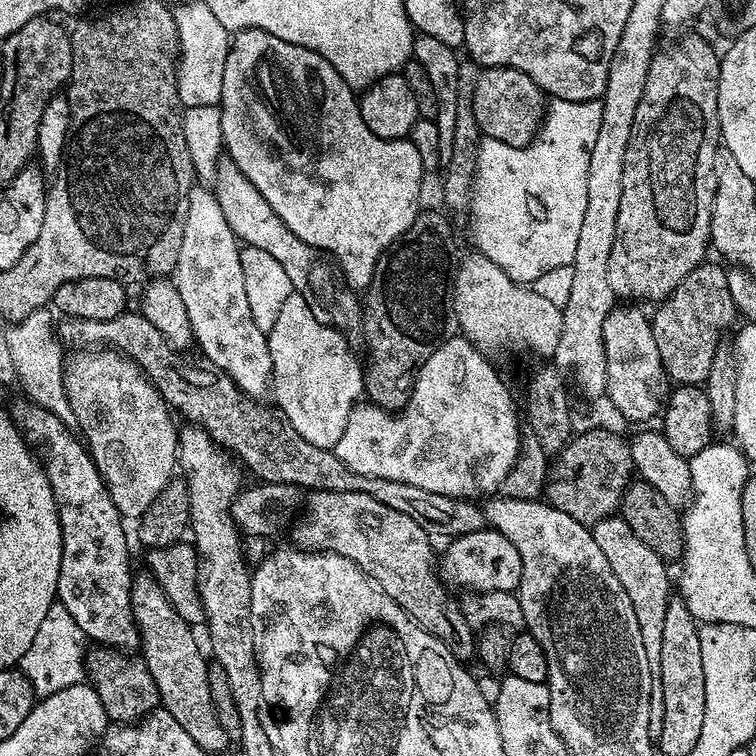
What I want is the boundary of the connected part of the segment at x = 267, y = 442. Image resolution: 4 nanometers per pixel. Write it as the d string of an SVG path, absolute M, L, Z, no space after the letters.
M125 310L121 316L115 316L109 320L74 320L71 318L61 319L58 324L58 336L69 349L72 350L115 350L124 353L148 376L148 381L160 391L160 396L169 406L169 409L181 412L185 421L193 422L210 433L217 444L227 448L243 462L243 465L253 472L257 481L265 484L294 484L301 490L315 490L318 492L361 492L370 494L382 502L382 506L390 506L392 510L402 510L402 514L410 514L422 530L428 532L429 537L448 536L455 538L465 536L471 532L485 531L486 521L483 507L479 503L468 498L447 496L446 494L430 494L430 490L422 490L422 486L410 486L410 482L394 482L390 478L378 478L366 474L356 474L336 457L335 451L319 448L311 445L302 438L298 431L294 430L290 419L283 410L277 406L263 408L263 403L257 402L253 397L246 395L239 386L218 366L214 366L209 360L201 359L200 364L187 360L187 355L181 354L172 348L162 338L158 326L154 326L139 311Z

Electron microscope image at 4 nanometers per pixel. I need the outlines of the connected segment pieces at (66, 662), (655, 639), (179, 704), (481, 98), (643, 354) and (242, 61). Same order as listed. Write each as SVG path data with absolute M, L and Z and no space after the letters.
M58 602L52 604L20 663L20 670L31 682L39 697L52 695L68 686L81 683L86 676L86 637L70 612Z
M619 515L608 516L604 520L591 525L590 531L594 542L598 542L598 550L606 554L606 562L610 562L610 570L614 570L614 578L622 582L622 590L630 598L630 606L634 606L634 615L638 617L638 630L642 630L642 646L646 646L646 658L650 658L653 666L659 665L662 654L662 625L666 618L666 606L670 599L668 592L669 565L626 526Z
M137 575L132 581L132 613L140 631L139 651L150 670L150 678L154 678L154 686L158 686L163 711L174 714L178 726L182 726L198 746L210 754L224 752L230 747L230 741L222 722L218 722L214 698L210 698L209 661L204 660L204 652L191 626L180 617L181 609L168 600L155 576L143 575Z
M484 68L472 90L472 109L481 133L487 139L506 142L506 146L524 148L536 138L546 115L546 93L522 70Z
M620 304L604 320L603 344L607 354L606 396L628 420L644 422L663 409L670 382L658 351L651 319L634 304Z
M244 28L233 37L222 75L222 94L218 107L222 114L222 148L226 156L232 159L237 164L238 170L257 187L258 193L262 194L270 204L273 213L279 216L290 231L310 246L319 248L329 257L336 256L335 263L341 273L344 271L349 289L367 290L374 278L374 266L378 266L378 258L382 258L384 251L398 237L406 234L406 230L410 230L410 226L422 211L420 187L424 184L426 169L422 158L418 158L418 150L414 150L411 139L378 138L378 134L374 134L374 130L370 130L370 126L362 122L357 93L344 81L342 74L338 74L338 70L334 70L334 66L330 66L330 62L322 58L322 54L308 47L286 42L285 39L277 38L261 28Z

